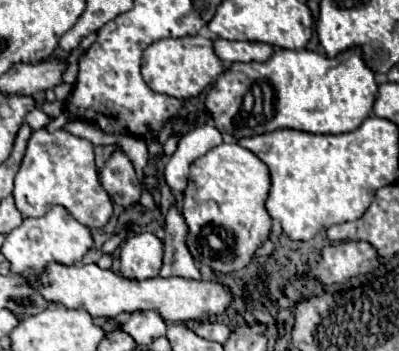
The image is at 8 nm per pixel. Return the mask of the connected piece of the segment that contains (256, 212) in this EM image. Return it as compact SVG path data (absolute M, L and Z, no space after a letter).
M222 142L192 162L182 216L188 224L186 246L198 264L214 270L218 276L238 272L250 264L270 234L272 218L264 208L268 188L268 166L236 142Z

